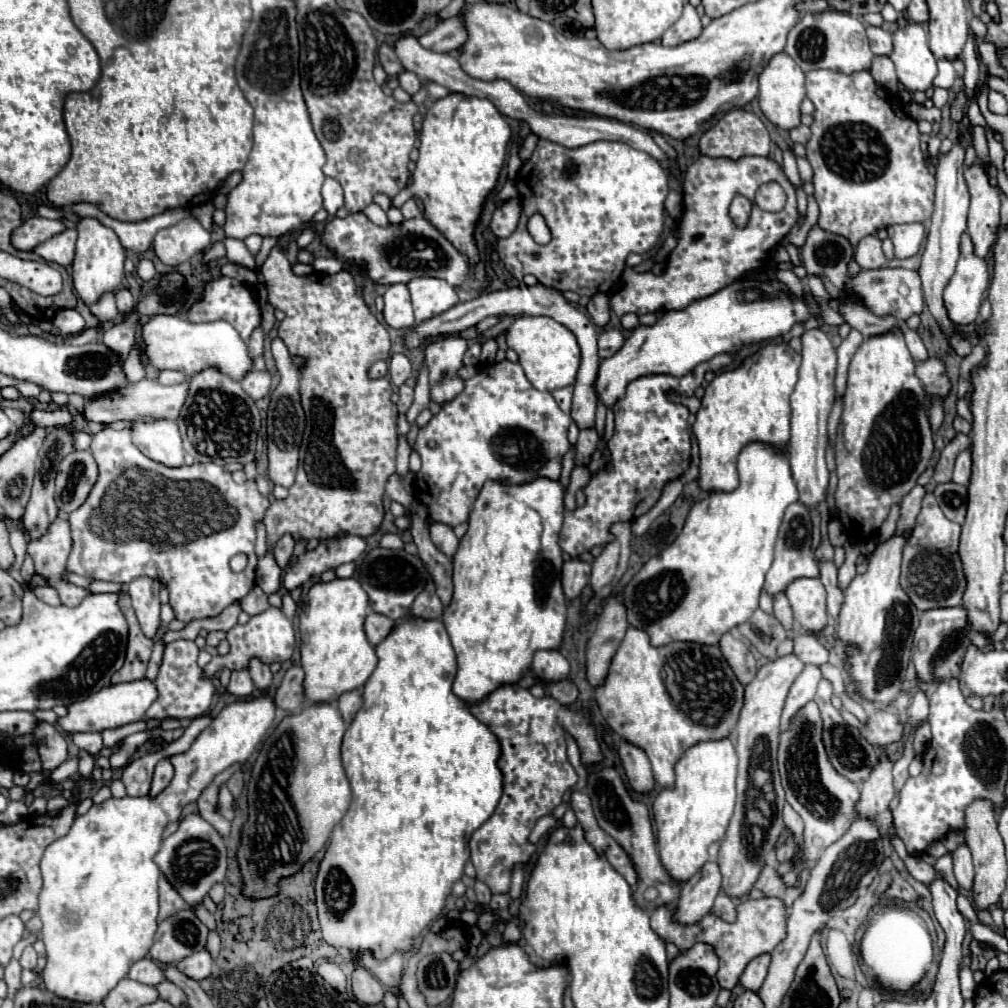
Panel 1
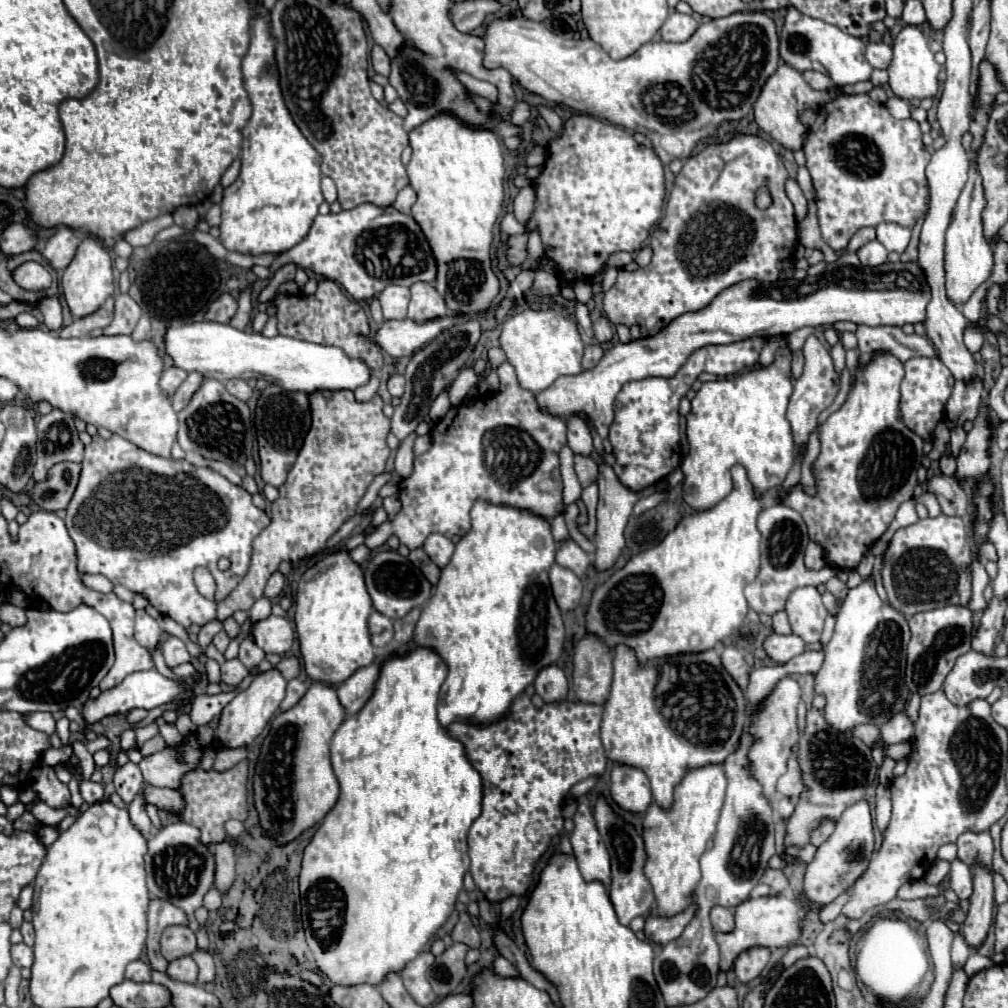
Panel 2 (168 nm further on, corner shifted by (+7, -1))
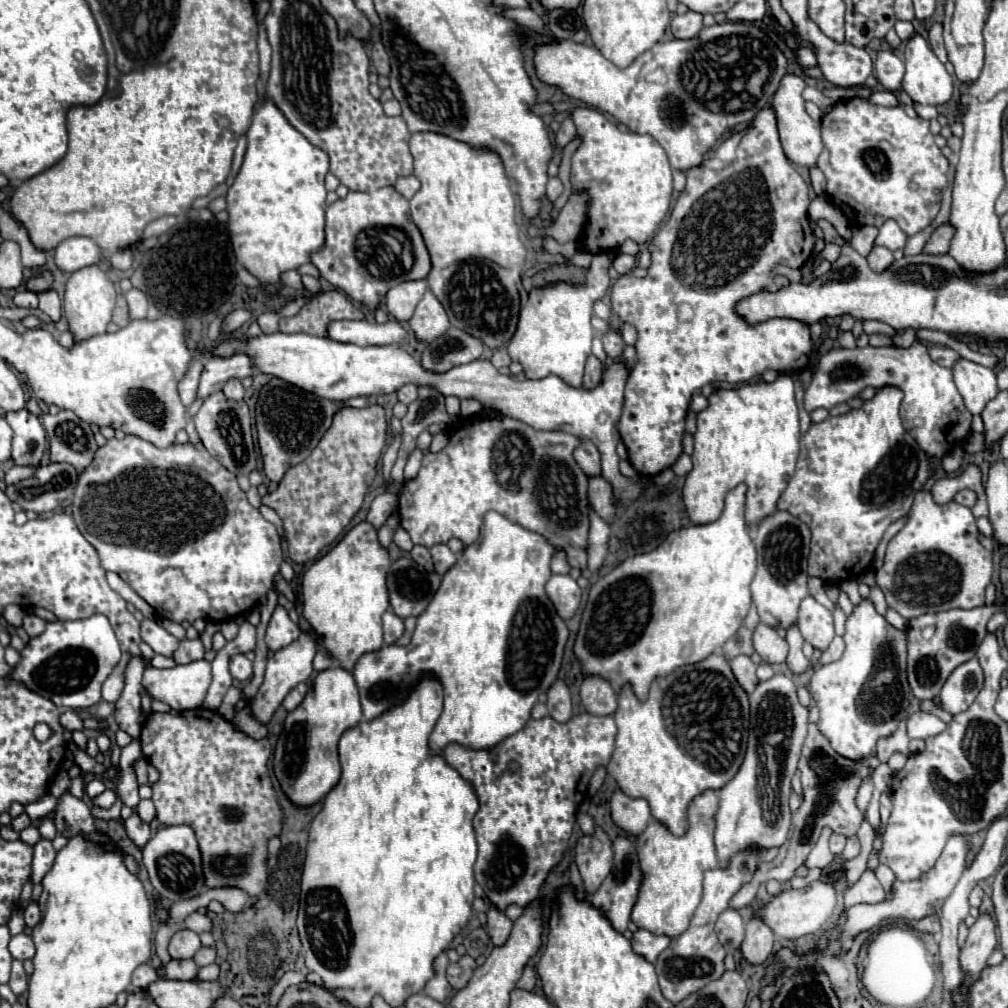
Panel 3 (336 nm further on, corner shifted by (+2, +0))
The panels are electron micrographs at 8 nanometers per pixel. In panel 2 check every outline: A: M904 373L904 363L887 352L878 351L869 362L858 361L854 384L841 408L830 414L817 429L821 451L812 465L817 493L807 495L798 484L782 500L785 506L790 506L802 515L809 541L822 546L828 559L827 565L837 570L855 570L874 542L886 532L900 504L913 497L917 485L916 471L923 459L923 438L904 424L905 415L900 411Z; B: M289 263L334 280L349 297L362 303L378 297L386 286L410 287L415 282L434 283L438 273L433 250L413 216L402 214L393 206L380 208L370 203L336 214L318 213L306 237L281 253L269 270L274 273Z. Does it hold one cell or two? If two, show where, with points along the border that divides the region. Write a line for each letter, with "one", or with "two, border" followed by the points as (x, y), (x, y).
A: one
B: one

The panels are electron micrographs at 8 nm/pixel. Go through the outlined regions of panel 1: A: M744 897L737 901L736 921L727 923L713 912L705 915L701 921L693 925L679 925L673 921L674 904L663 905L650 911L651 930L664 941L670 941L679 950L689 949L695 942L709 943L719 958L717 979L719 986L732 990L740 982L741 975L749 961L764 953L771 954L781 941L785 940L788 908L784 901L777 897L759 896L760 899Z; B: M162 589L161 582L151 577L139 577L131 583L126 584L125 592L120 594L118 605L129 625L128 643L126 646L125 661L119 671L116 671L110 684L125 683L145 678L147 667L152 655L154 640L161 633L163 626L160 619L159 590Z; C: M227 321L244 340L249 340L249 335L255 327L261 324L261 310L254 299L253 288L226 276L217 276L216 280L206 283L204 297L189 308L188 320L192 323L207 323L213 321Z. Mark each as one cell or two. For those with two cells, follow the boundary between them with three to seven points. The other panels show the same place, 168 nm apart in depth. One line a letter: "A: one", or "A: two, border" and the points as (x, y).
A: one
B: two, border (125, 590), (130, 598), (132, 609), (142, 632), (153, 640)
C: one

